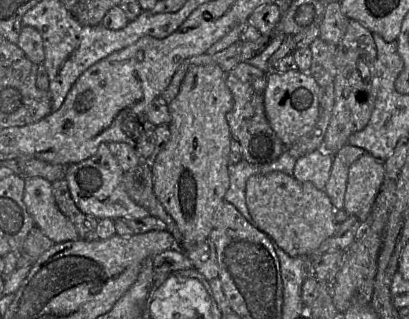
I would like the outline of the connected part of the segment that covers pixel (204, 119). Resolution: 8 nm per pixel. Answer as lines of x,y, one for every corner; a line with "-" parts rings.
215,64
189,66
176,97
169,103
170,139
152,163
154,192
181,233
182,250
207,240
214,227
218,209
229,188
229,152
231,132
226,114
233,107
233,97
226,85
227,73

